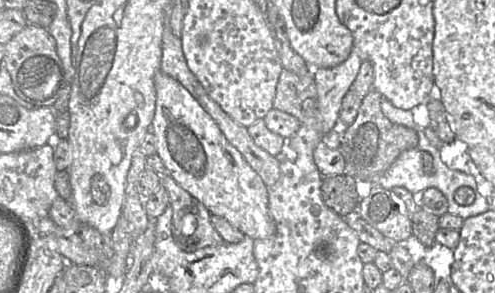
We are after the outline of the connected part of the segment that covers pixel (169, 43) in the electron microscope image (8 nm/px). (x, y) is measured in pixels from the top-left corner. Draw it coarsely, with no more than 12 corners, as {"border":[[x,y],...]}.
{"border":[[168,20],[163,32],[161,71],[188,92],[202,84],[187,65],[181,39]]}

